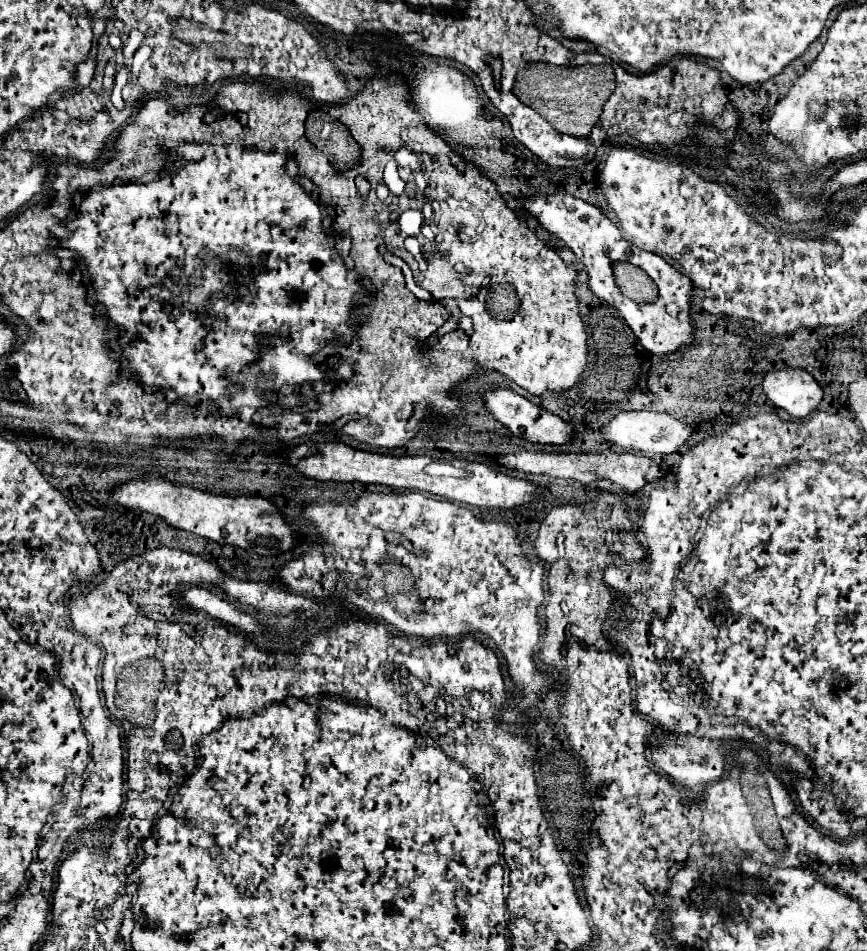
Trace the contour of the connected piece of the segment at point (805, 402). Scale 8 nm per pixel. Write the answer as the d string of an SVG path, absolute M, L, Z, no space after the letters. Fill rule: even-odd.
M783 368L765 374L763 390L777 408L787 410L797 420L807 418L823 400L821 386L809 372L799 368Z

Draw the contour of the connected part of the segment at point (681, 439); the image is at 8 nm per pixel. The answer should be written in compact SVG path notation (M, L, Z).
M623 412L619 416L613 416L605 426L603 432L607 440L615 446L621 448L631 448L639 452L649 452L649 454L673 454L677 452L693 434L691 426L661 412Z

